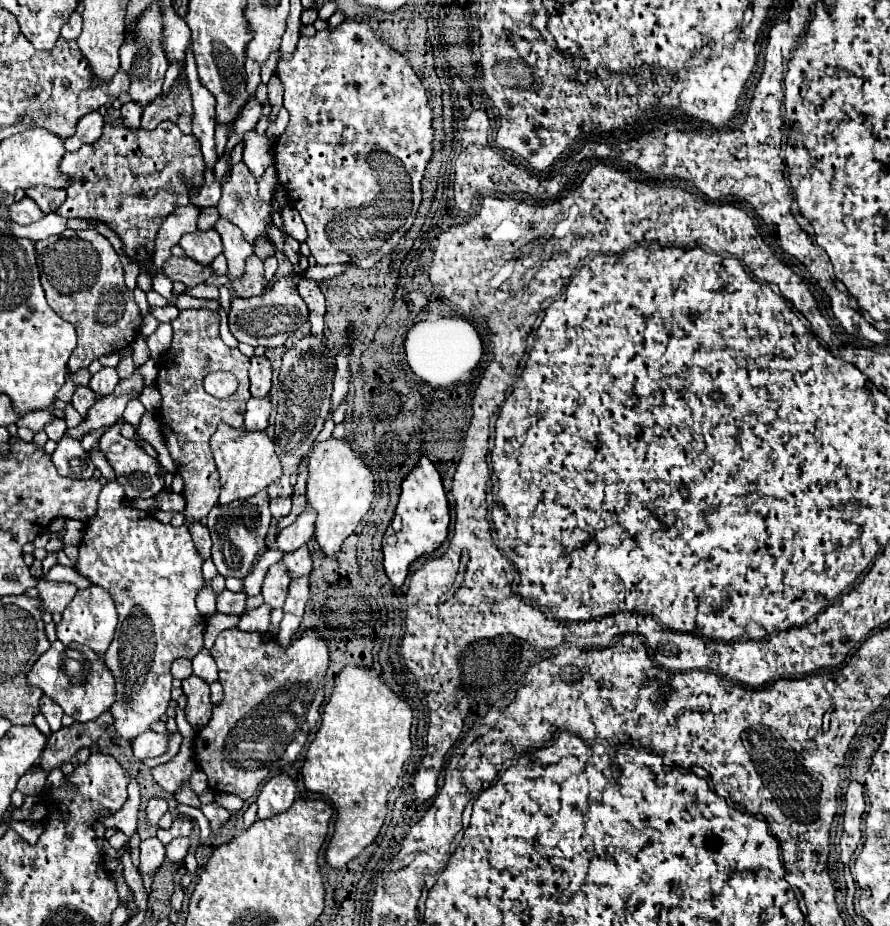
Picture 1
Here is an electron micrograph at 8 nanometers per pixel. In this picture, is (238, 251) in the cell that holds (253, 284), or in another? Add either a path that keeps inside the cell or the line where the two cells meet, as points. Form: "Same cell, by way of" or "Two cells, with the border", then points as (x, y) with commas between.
Two cells, with the border (231, 284), (235, 282), (236, 279), (241, 279), (244, 276), (245, 264), (247, 263), (247, 260), (254, 254)

